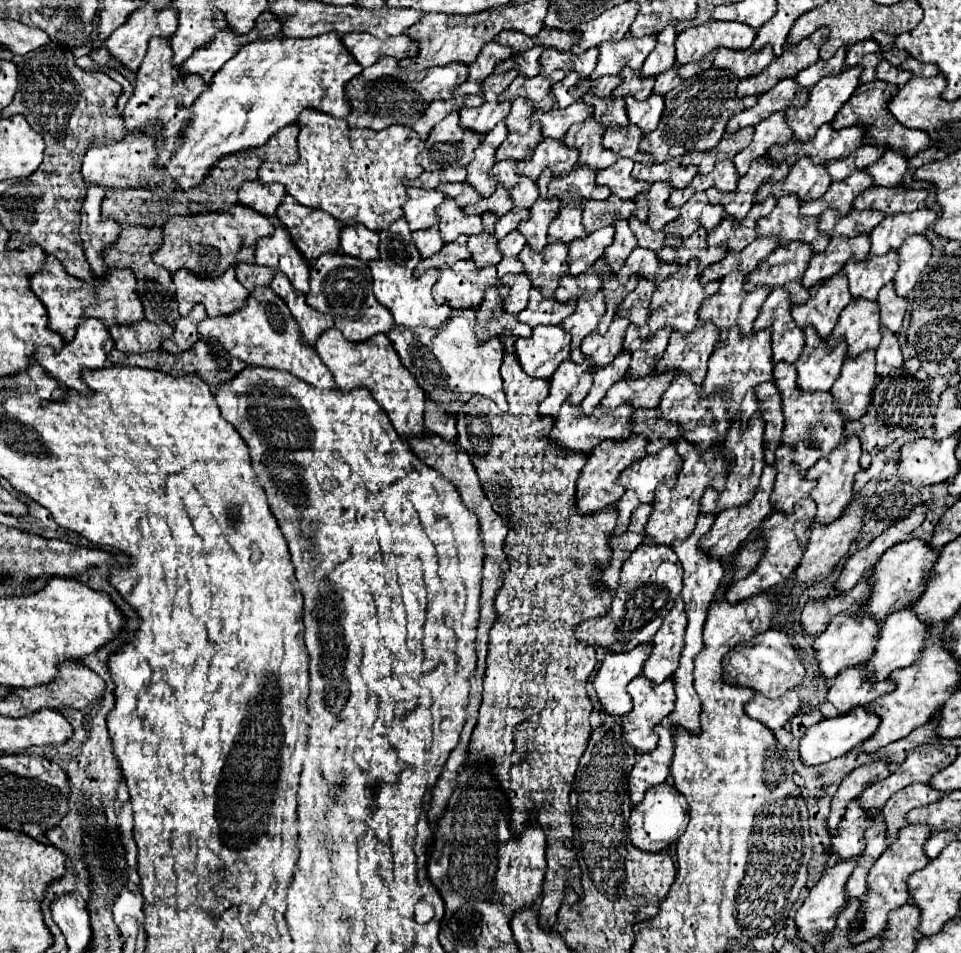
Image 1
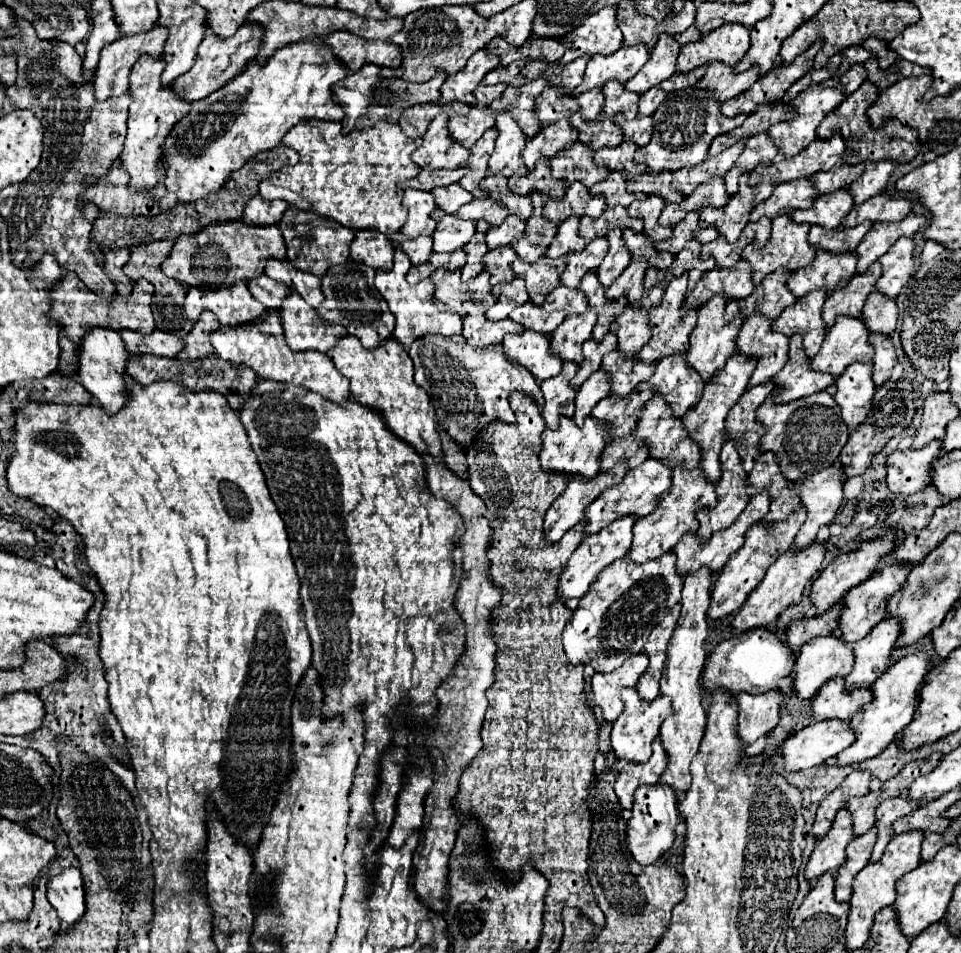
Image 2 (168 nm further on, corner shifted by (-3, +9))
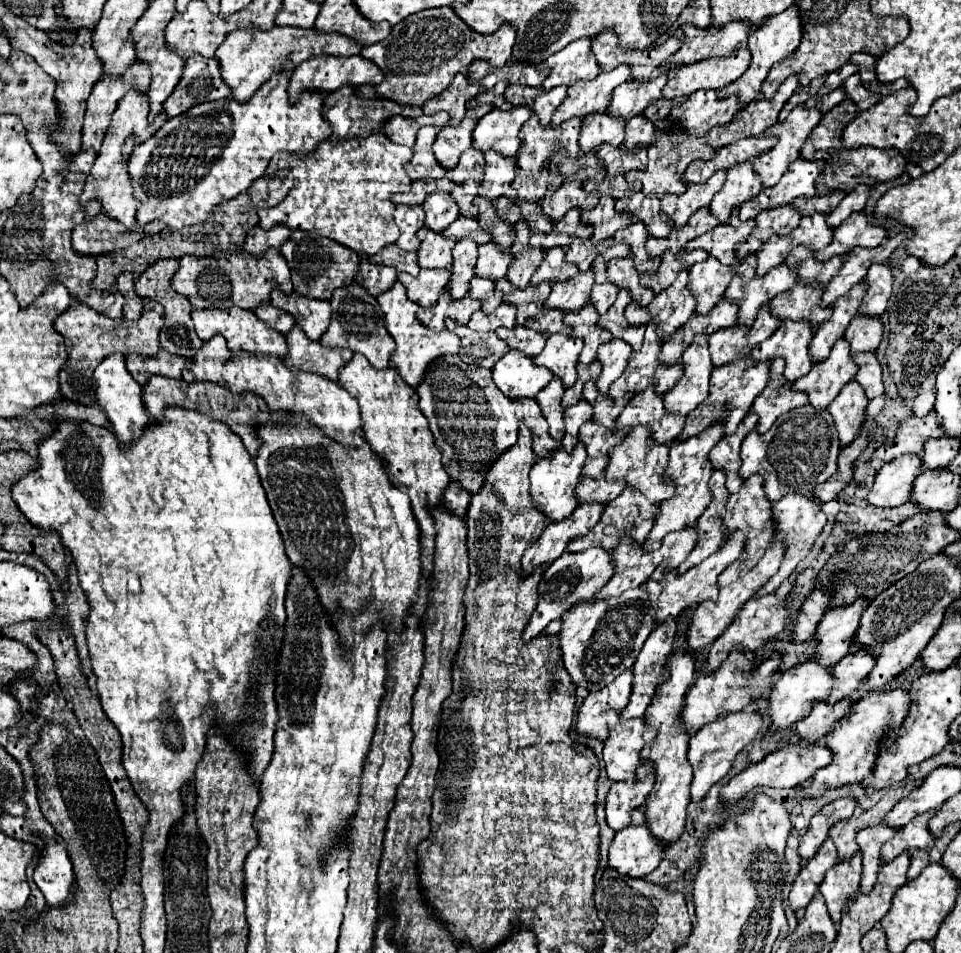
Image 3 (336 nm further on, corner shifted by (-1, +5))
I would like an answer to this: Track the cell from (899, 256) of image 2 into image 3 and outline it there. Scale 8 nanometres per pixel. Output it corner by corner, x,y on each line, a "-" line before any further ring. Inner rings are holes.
889,262
873,264
867,272
867,294
859,306
859,312
879,316
887,308
887,300
893,292
893,266

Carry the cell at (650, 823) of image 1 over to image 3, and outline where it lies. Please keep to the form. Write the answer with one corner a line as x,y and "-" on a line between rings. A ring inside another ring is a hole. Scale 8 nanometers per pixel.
637,808
631,814
631,824
619,830
609,848
609,866
619,874
643,878
651,874
663,858
665,844
649,830
645,808

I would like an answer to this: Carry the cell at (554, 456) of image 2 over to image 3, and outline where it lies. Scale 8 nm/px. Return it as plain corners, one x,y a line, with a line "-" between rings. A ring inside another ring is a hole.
559,446
553,452
553,458
539,458
533,468
531,468
531,498
535,508
539,508
545,516
551,520
561,520
567,518
575,508
577,508
577,496
575,496
575,486
581,478
581,470
585,464
585,446
575,446
573,452
567,452
563,446

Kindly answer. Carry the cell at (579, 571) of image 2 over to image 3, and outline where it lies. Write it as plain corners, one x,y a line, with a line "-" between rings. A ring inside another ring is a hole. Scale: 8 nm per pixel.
593,546
585,552
565,552
561,558
557,558
545,572
543,580
539,582
539,602
537,608
525,628
525,642
531,640
533,636
541,634
541,630
547,628
547,624
555,618
561,618
565,610
571,608
571,604
581,602
581,600
591,600
601,586
611,578
613,574
613,550
601,550
601,546

